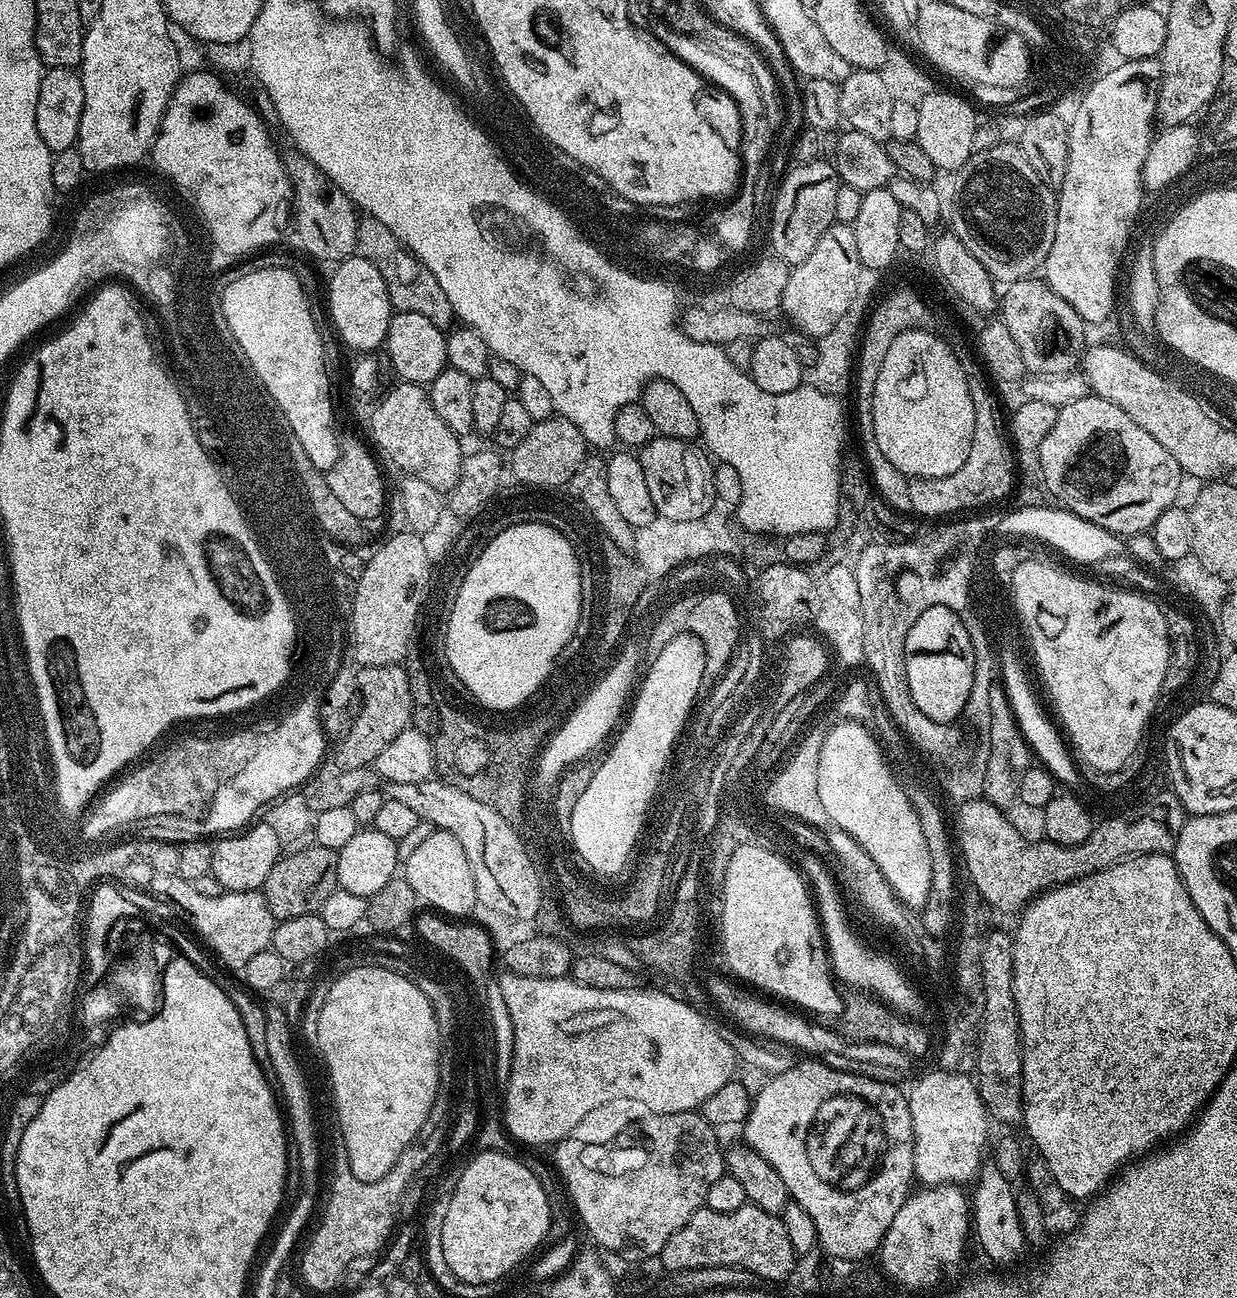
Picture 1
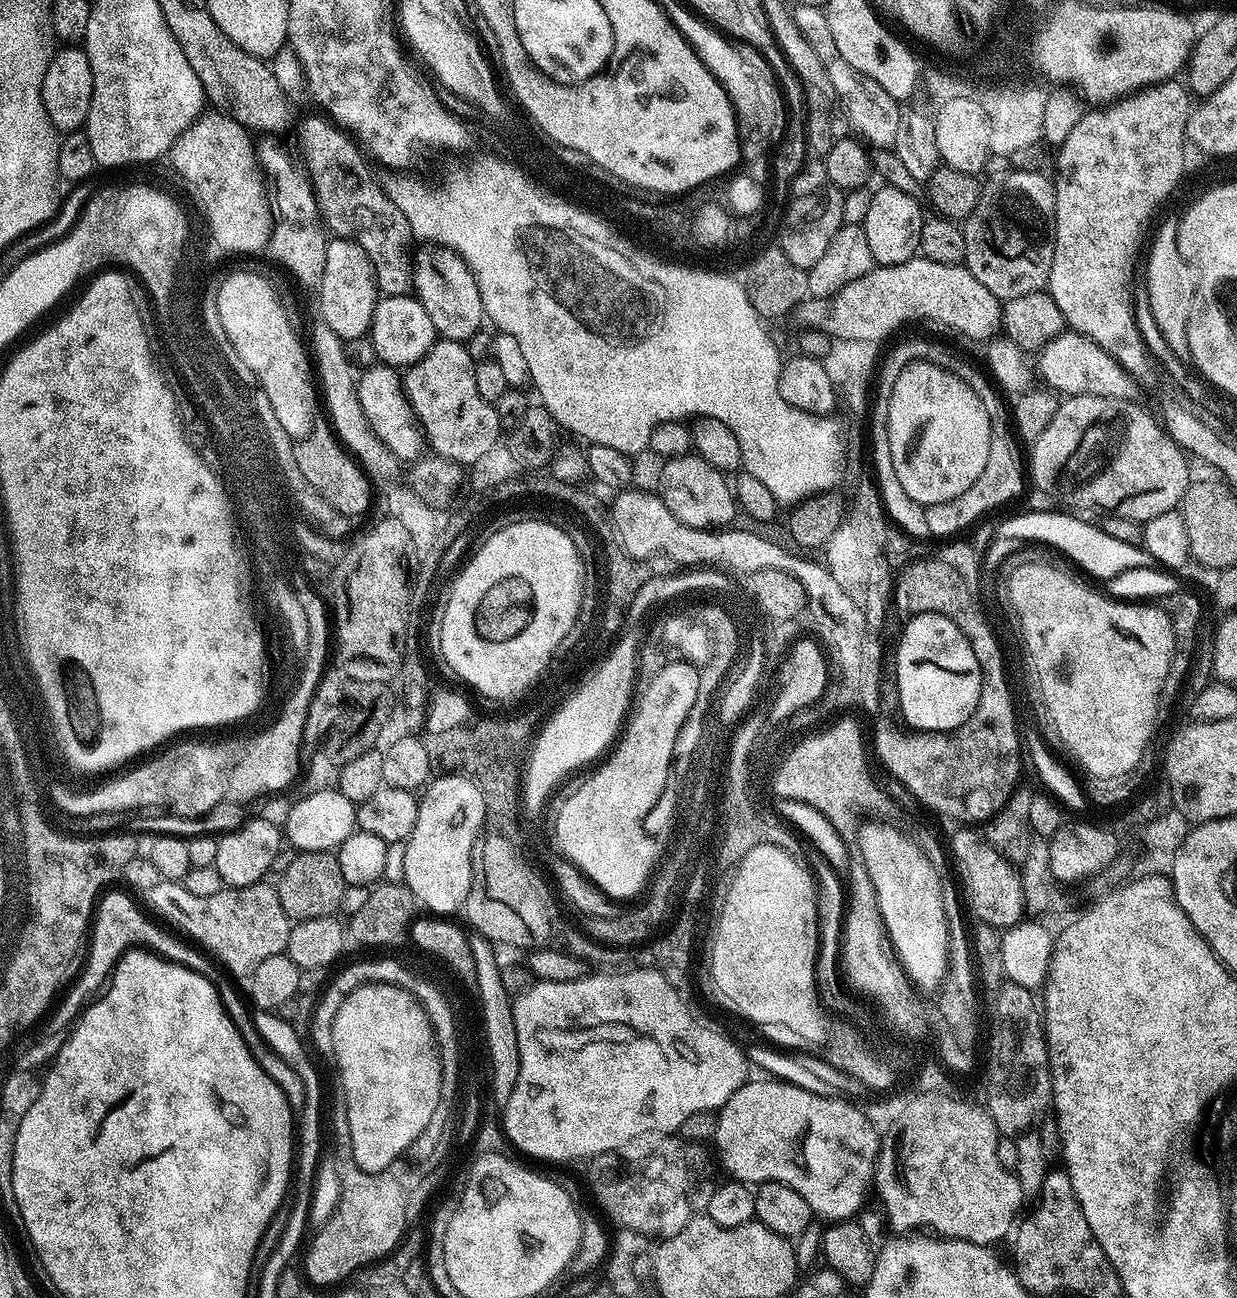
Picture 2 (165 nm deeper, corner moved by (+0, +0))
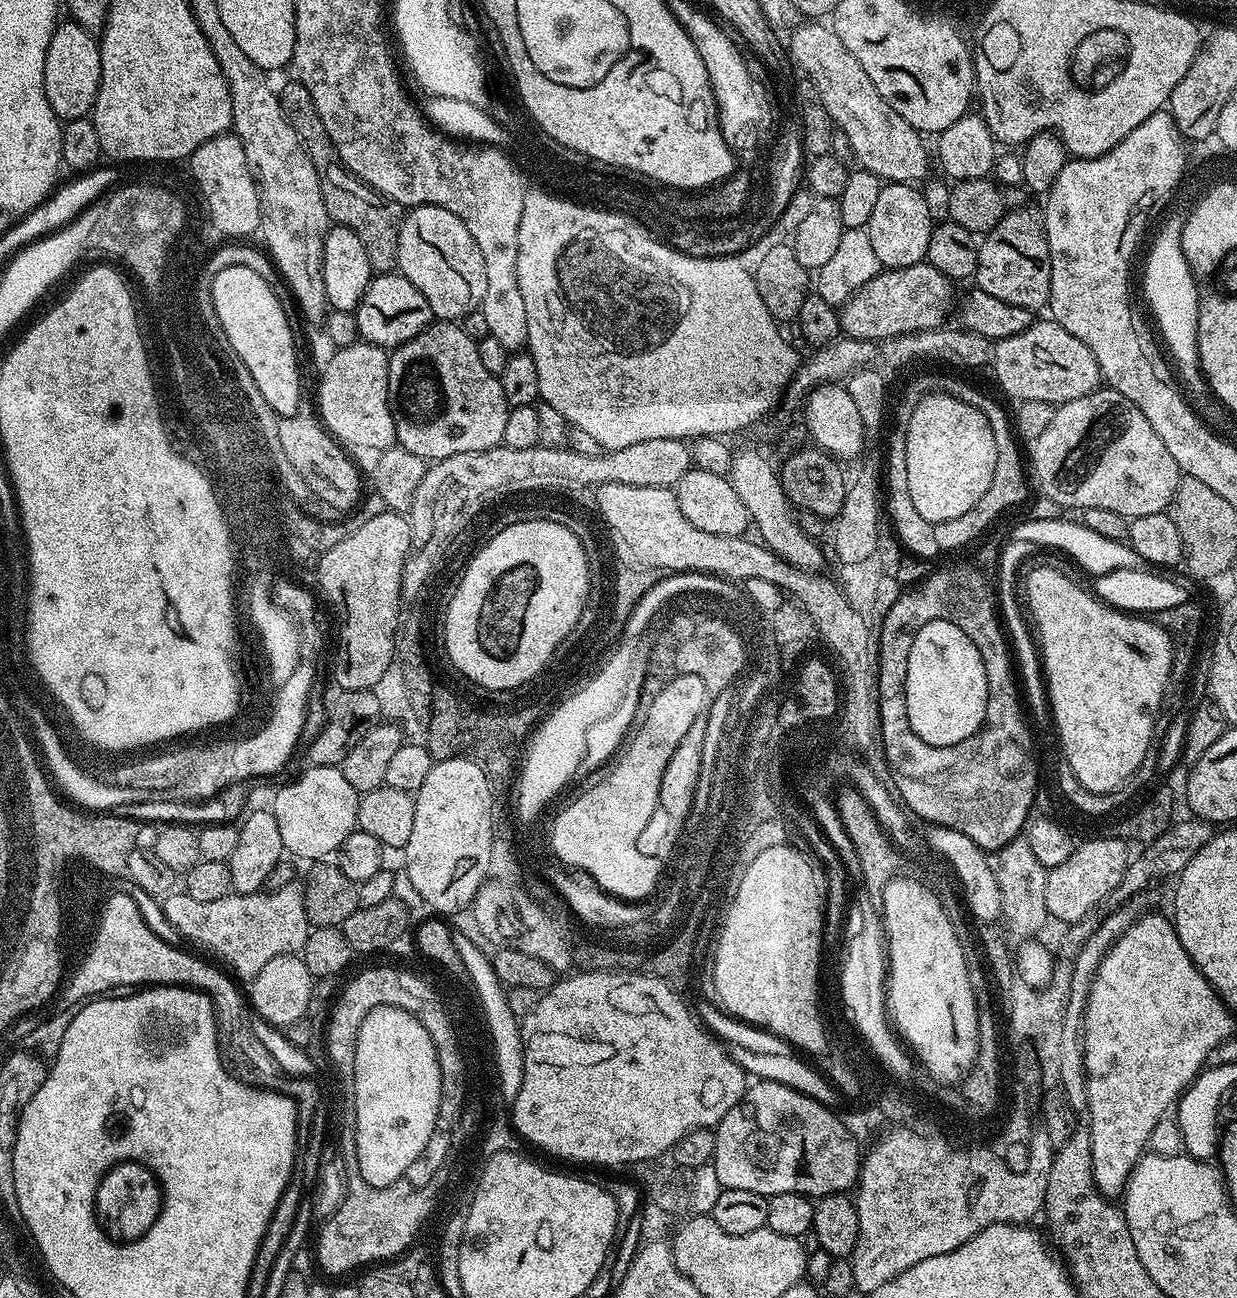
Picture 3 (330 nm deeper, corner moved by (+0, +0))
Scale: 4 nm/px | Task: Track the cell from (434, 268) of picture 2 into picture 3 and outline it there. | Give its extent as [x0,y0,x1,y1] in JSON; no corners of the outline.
[396,204,486,321]

